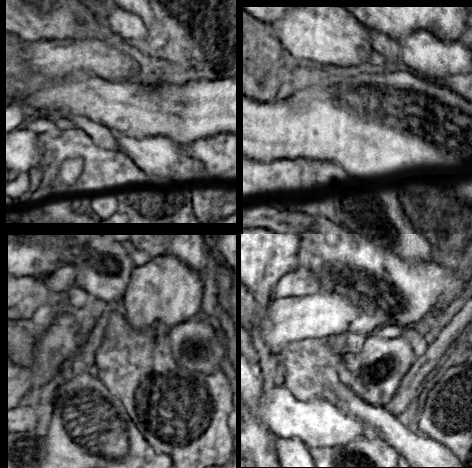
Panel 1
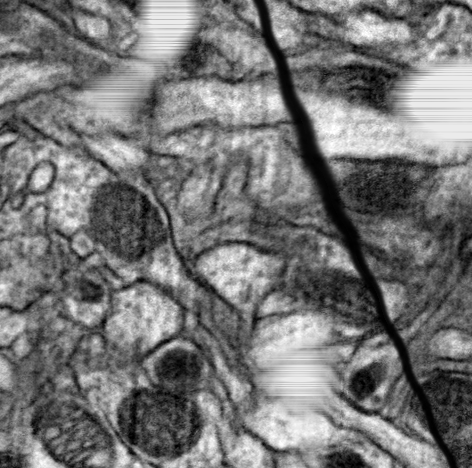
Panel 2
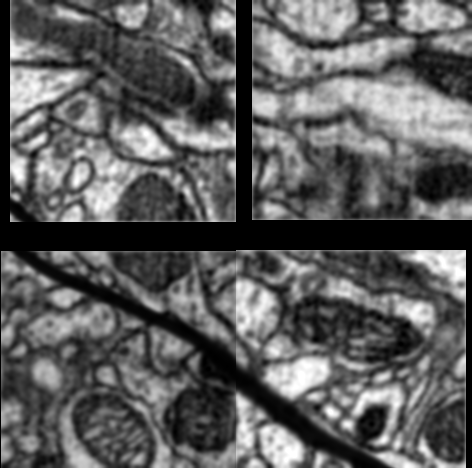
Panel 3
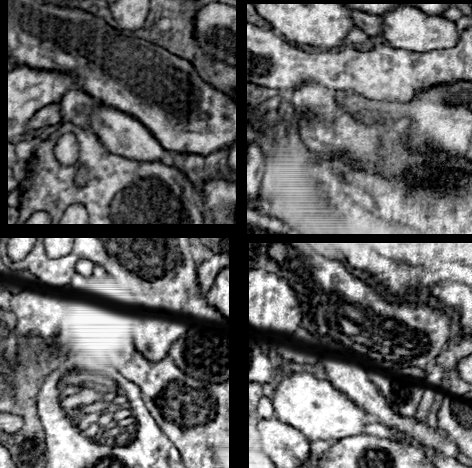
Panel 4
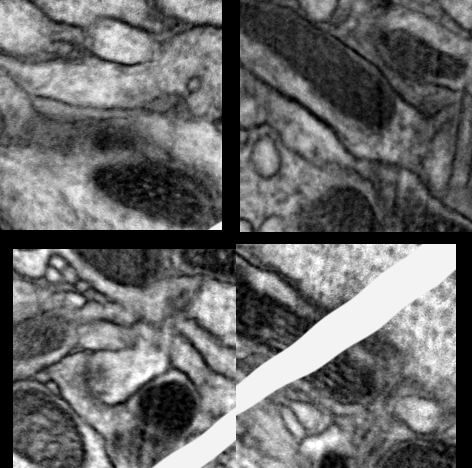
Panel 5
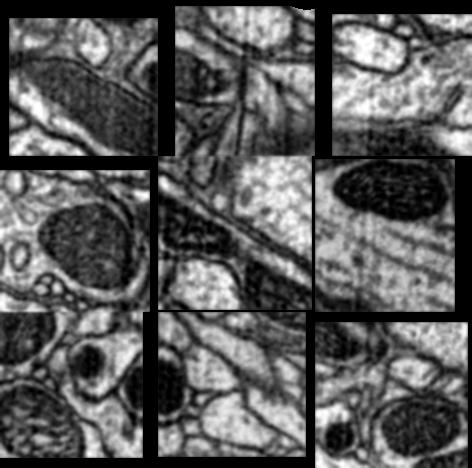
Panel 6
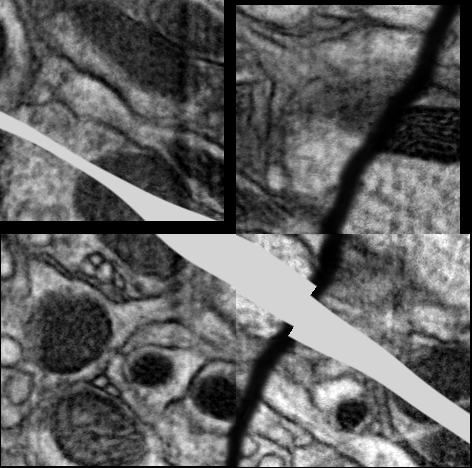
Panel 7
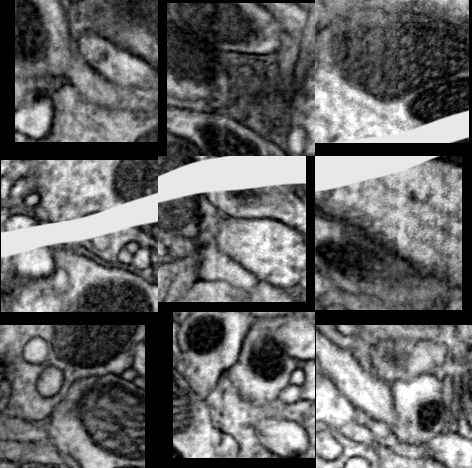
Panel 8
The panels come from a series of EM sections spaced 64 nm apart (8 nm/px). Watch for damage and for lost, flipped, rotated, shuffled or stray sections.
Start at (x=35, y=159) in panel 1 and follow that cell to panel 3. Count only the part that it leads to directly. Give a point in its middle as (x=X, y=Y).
(x=19, y=166)

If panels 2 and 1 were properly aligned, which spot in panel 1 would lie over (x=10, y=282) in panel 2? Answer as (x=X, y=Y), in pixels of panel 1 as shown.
(x=33, y=251)

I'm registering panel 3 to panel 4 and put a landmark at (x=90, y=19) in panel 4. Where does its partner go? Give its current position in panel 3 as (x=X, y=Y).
(x=88, y=15)

